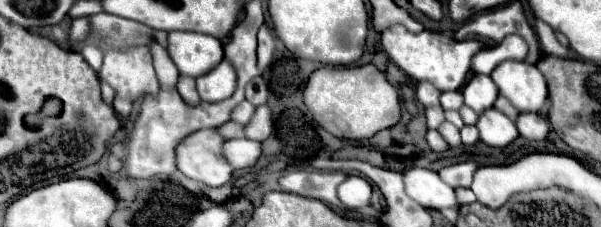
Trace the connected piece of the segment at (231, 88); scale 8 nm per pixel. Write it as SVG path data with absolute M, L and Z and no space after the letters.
M222 59L222 63L216 65L216 69L198 77L196 85L202 101L216 103L228 99L236 91L236 71L232 69L232 63L228 59Z

